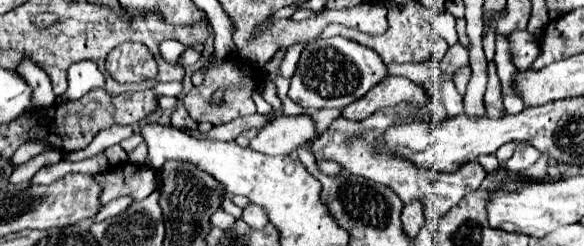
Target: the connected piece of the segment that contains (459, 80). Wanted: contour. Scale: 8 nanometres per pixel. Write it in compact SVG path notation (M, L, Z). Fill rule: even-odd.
M464 67L464 69L460 69L460 71L454 75L454 85L456 85L456 89L458 89L462 95L466 93L466 87L468 87L470 77L472 77L472 69L470 69L470 67Z

